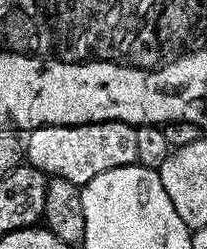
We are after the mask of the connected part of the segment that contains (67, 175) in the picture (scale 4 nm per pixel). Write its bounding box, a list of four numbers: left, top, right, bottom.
[24,122,137,185]

